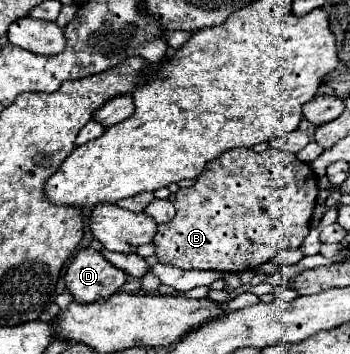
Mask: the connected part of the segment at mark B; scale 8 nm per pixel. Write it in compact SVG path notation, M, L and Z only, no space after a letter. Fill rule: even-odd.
M230 149L224 151L220 157L216 157L212 163L208 163L206 171L202 175L196 177L196 183L188 189L180 189L176 193L174 205L176 205L176 215L172 221L158 225L158 233L154 237L154 245L156 245L156 257L162 265L170 265L170 267L178 267L178 269L212 269L212 271L222 271L222 273L242 273L242 271L250 271L260 267L262 263L268 263L278 251L288 251L288 249L298 249L300 243L304 241L304 237L310 231L310 217L312 211L316 207L316 197L318 197L318 175L314 175L314 171L310 169L310 165L302 163L294 153L284 153L284 151L276 151L276 149L266 149L264 153L254 153L252 149Z

